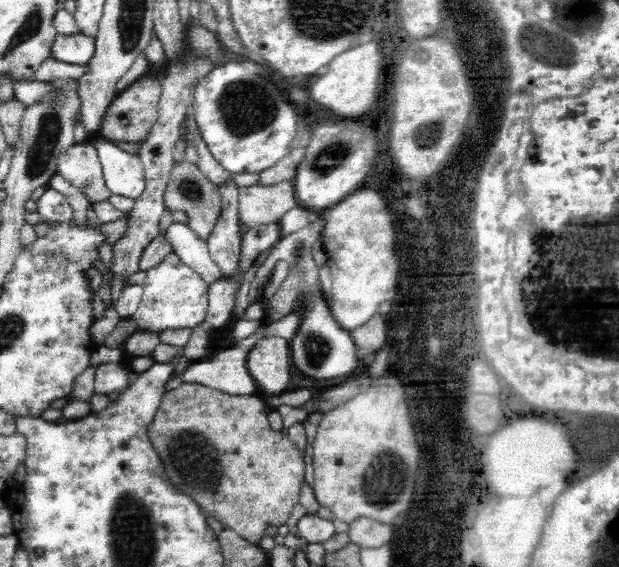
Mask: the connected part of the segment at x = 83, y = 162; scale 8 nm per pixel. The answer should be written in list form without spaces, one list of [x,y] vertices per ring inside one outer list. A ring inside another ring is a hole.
[[[92,139],[73,144],[58,156],[58,174],[85,193],[91,204],[108,200],[110,192],[102,175],[97,149]]]

